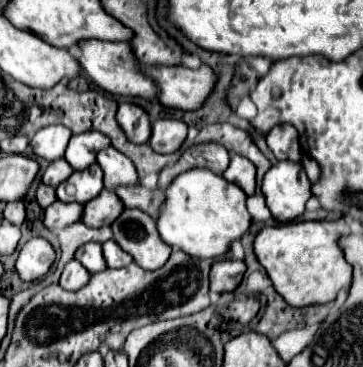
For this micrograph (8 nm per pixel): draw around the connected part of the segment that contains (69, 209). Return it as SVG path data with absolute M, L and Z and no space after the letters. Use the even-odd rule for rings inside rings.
M54 201L44 209L44 225L50 231L58 231L74 221L80 221L82 217L82 205L80 203L64 203L64 201Z

